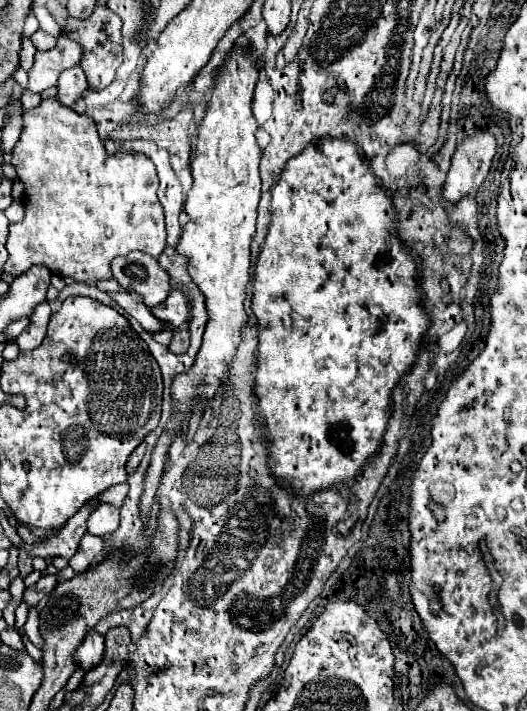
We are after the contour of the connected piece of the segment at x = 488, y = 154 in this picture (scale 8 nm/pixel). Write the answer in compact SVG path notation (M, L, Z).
M476 133L464 137L452 155L452 165L442 187L442 199L458 203L462 197L474 195L486 179L494 155L496 139L492 135Z

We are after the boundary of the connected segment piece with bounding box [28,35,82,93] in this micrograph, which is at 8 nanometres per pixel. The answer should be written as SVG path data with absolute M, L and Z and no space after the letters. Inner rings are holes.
M66 35L58 37L58 45L48 51L38 51L34 57L34 67L28 71L28 89L32 93L42 93L56 85L58 75L64 69L78 65L82 59L82 47L70 41Z

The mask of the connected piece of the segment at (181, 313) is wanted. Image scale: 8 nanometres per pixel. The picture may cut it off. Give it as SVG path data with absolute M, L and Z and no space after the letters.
M172 291L164 303L150 309L154 317L158 317L162 323L166 323L172 329L178 329L178 325L186 323L190 319L186 297L180 291Z

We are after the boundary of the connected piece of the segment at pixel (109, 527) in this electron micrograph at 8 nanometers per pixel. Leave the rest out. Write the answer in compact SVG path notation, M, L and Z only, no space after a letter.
M100 503L96 507L96 511L90 515L88 519L88 531L92 535L106 535L118 529L118 521L120 521L120 509L110 505L110 503Z

